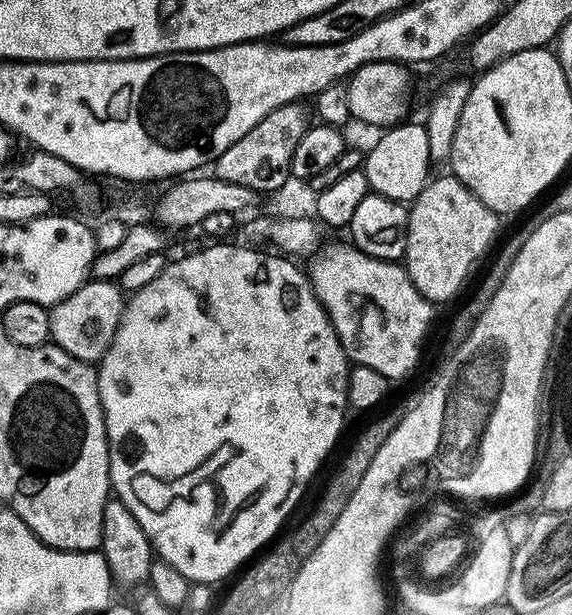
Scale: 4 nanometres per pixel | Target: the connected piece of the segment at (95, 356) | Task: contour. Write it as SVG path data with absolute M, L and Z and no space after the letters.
M95 278L85 281L74 294L50 307L48 316L51 342L73 355L75 359L95 364L103 359L108 351L120 324L120 318L124 316L125 306L125 292L121 291L115 282Z

